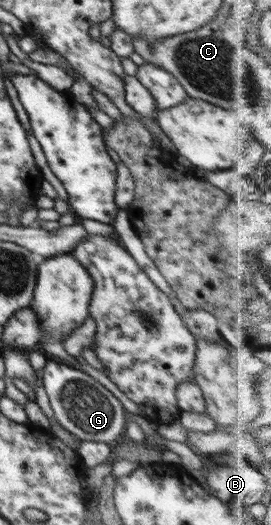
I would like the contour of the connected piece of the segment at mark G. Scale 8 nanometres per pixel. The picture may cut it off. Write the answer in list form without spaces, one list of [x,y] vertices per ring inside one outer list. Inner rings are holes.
[[[47,361],[43,370],[43,384],[49,395],[53,416],[65,431],[80,441],[112,443],[122,440],[129,419],[121,402],[89,374],[76,370],[64,362]]]

